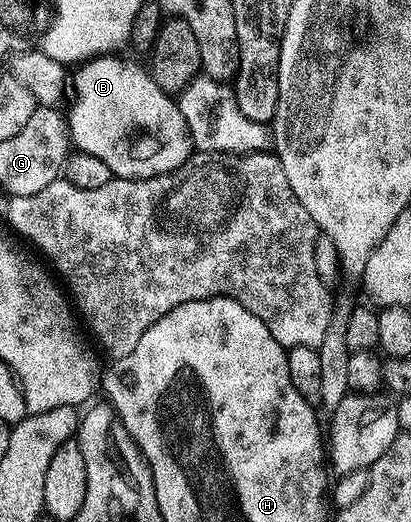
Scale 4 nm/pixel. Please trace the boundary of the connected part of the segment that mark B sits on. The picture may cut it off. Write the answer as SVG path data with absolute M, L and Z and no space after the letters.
M102 54L84 61L72 73L73 105L67 111L69 138L78 153L99 158L107 162L114 177L122 180L146 180L152 176L162 176L174 172L184 164L194 151L193 139L189 137L189 127L179 110L176 99L153 81L152 75L145 72L133 60L120 60L117 54Z

